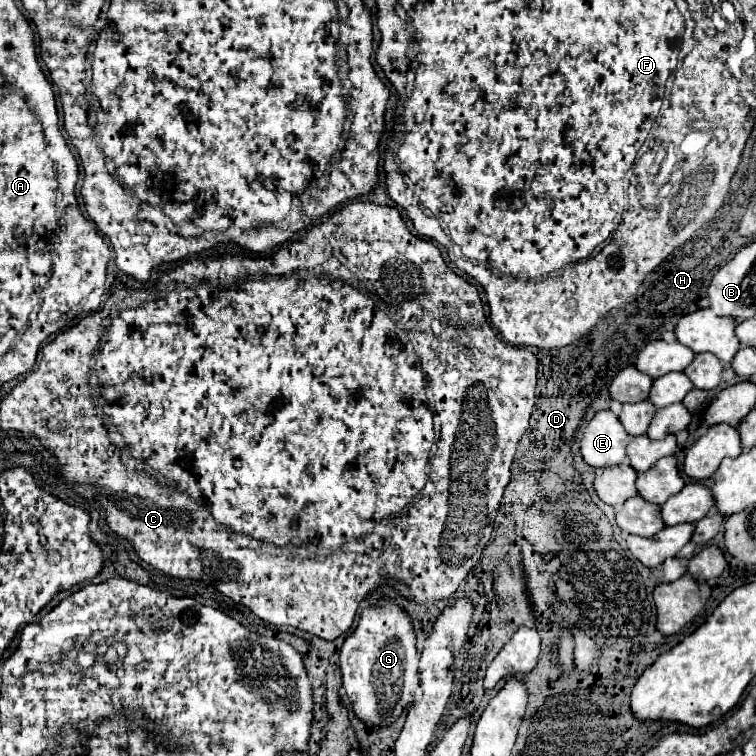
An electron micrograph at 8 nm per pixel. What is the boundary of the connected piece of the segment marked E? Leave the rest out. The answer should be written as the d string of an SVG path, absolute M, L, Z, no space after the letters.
M598 411L582 431L580 451L588 465L608 467L626 459L630 435L612 411Z

